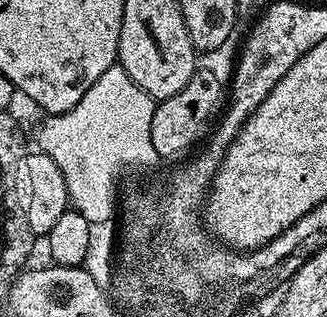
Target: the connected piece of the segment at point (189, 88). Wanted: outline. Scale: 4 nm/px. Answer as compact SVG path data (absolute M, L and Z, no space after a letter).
M195 69L188 85L184 85L180 93L172 93L172 97L161 100L152 113L150 136L152 137L152 149L156 149L159 160L185 160L210 135L212 124L219 118L223 107L224 79L221 79L214 71Z

